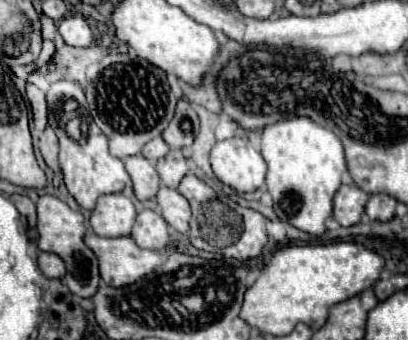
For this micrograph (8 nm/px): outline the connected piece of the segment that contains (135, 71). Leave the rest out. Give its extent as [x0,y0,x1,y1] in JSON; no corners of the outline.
[85,54,177,158]

